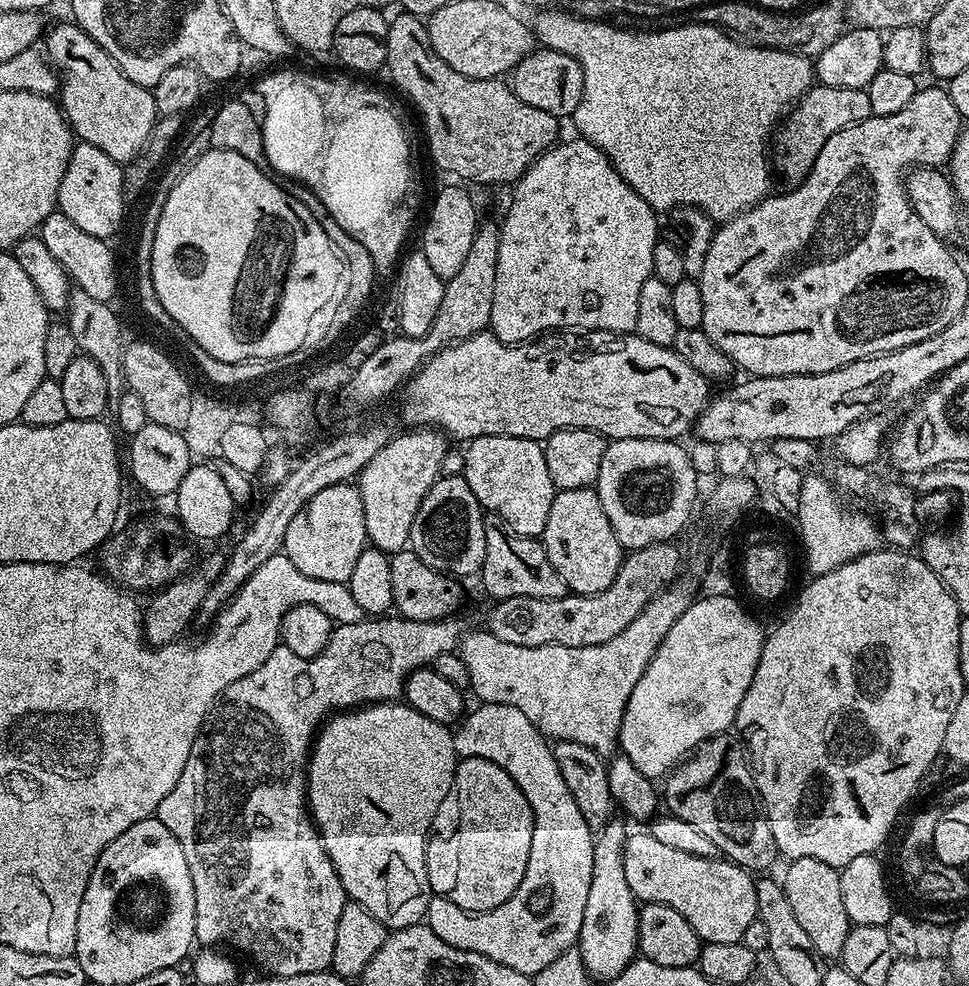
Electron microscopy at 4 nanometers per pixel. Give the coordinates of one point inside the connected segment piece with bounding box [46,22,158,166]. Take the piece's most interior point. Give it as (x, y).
(104, 109)

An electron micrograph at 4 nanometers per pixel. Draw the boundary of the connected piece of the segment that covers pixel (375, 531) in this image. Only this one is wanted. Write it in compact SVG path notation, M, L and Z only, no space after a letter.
M416 426L404 431L408 432L400 432L397 436L395 433L388 439L386 446L366 462L358 477L368 544L389 554L405 551L410 541L410 526L414 526L414 514L418 514L422 498L426 498L430 486L434 486L441 475L443 456L450 447L445 433L431 426Z

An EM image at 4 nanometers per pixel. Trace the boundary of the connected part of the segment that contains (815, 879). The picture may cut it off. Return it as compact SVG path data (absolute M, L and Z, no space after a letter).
M798 858L787 866L789 868L782 875L784 893L802 930L806 930L810 942L814 942L814 950L821 958L839 958L850 927L846 905L842 902L839 871L826 862L818 862L818 858Z

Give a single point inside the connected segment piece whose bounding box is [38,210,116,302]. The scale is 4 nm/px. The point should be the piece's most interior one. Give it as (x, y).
(88, 260)

